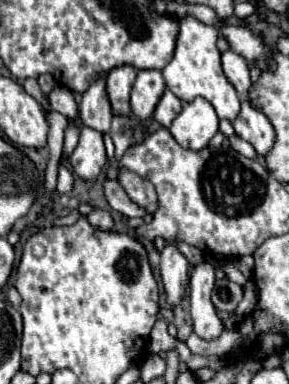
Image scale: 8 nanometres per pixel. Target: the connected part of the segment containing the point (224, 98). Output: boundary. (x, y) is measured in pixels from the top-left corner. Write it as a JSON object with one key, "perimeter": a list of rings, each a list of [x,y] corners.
{"perimeter":[[[185,17],[179,23],[181,23],[181,29],[179,29],[179,37],[177,37],[175,55],[163,69],[165,85],[181,101],[187,101],[187,103],[191,103],[195,97],[205,97],[217,111],[217,117],[220,120],[235,121],[241,105],[239,105],[235,87],[227,81],[223,69],[221,69],[221,53],[215,47],[217,29],[213,25],[205,25],[205,23],[197,21],[193,17]]]}

